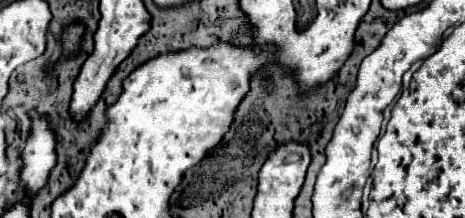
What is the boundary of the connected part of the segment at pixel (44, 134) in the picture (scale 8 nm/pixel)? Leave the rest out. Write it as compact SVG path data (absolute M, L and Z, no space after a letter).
M35 113L32 116L32 132L30 138L22 150L22 182L26 184L28 196L32 196L36 190L40 190L46 180L50 170L56 164L56 138L54 132L50 130L48 122L44 122L44 115Z

